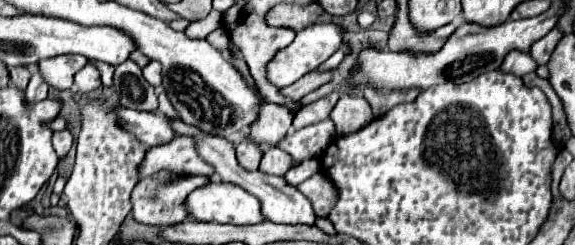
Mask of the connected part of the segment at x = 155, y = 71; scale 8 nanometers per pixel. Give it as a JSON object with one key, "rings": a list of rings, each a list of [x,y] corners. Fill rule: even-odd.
{"rings":[[[150,62],[150,64],[142,70],[142,74],[144,74],[144,78],[146,78],[154,88],[160,90],[160,86],[162,86],[162,66],[160,66],[158,62]]]}

